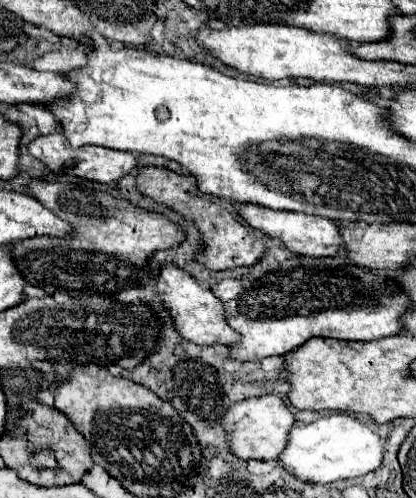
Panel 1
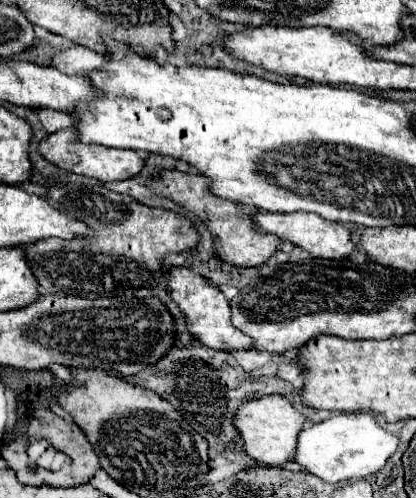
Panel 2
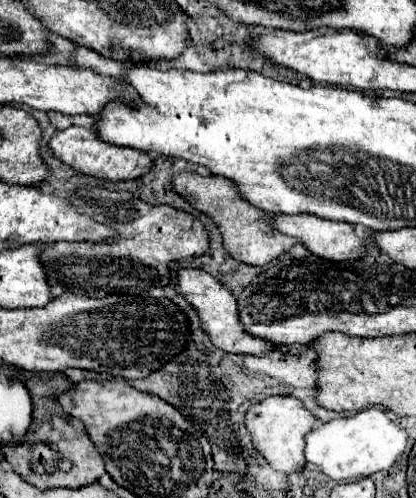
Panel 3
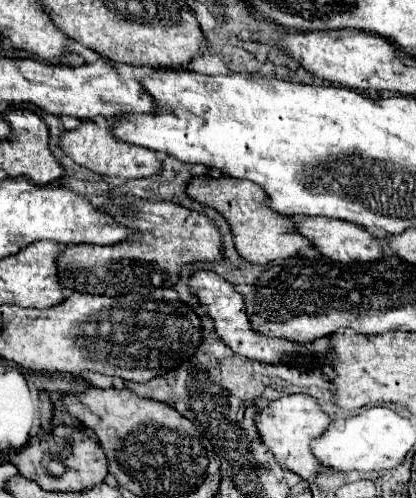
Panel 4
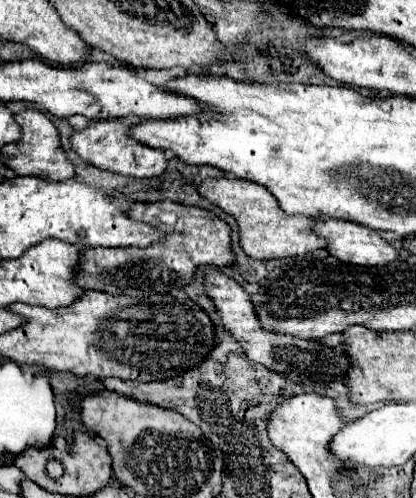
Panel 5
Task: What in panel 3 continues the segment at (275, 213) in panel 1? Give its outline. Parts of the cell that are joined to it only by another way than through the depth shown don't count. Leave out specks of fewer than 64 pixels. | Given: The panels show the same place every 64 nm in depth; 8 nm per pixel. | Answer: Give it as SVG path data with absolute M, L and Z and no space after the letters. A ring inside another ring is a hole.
M296 214L296 216L272 216L272 228L276 228L278 232L298 238L314 256L326 258L326 260L358 260L360 256L364 256L366 252L366 244L356 236L356 232L352 230L350 224L346 222L332 222L332 220L322 220L314 214Z

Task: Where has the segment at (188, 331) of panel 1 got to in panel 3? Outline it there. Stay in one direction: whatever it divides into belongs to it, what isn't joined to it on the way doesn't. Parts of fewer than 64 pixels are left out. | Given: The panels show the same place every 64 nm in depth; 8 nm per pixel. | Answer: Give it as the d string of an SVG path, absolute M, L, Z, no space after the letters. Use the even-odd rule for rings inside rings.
M180 268L176 286L178 286L180 294L186 298L186 302L198 312L200 328L210 336L210 342L216 348L220 348L224 352L232 352L232 354L262 354L262 352L274 350L272 344L258 340L258 338L244 332L244 326L238 320L236 298L216 278L212 278L208 272L194 270L194 268Z

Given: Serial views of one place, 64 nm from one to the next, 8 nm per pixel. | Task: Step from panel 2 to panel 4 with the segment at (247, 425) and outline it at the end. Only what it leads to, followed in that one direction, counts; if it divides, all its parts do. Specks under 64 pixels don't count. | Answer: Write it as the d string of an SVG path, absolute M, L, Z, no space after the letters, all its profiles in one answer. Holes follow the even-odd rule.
M306 394L282 396L270 402L262 412L256 414L256 428L260 432L260 438L264 440L264 446L276 456L282 468L296 472L308 482L316 478L316 470L318 470L318 462L310 452L310 440L320 436L324 428L328 428L328 424L330 424L330 418L320 410L320 404Z

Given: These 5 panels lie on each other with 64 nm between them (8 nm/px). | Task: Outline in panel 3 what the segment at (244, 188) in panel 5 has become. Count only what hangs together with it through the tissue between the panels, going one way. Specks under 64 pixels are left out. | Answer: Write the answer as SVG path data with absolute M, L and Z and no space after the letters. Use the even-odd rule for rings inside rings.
M180 172L172 178L172 186L176 194L180 194L186 202L190 202L196 210L210 216L214 224L218 226L222 234L224 250L238 262L248 266L264 266L270 260L284 254L290 246L300 244L296 238L288 238L280 232L276 232L270 226L272 216L254 208L250 202L242 200L242 196L236 192L234 184L222 176L200 176L192 172Z

